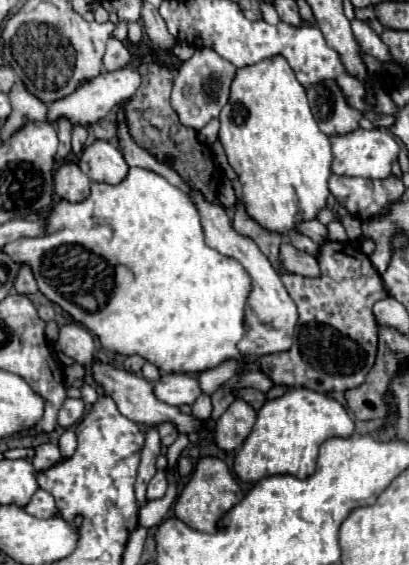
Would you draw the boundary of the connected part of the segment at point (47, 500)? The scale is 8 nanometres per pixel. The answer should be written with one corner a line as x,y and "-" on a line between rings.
37,490
33,496
31,496
31,502
27,502
25,506
25,512
35,516
35,518
49,518
49,516
55,516
57,514
57,508
55,508
55,500
49,492
45,490

